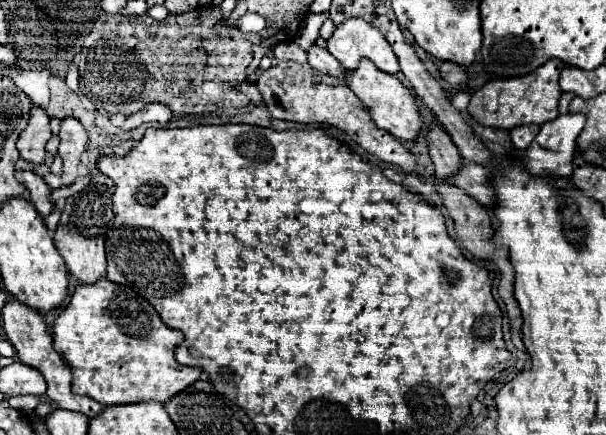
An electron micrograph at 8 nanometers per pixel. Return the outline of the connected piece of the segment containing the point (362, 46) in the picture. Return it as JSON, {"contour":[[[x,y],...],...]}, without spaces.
{"contour":[[[359,17],[345,19],[327,39],[327,51],[345,67],[357,67],[361,57],[371,59],[381,71],[397,73],[399,63],[387,39],[367,21]]]}

